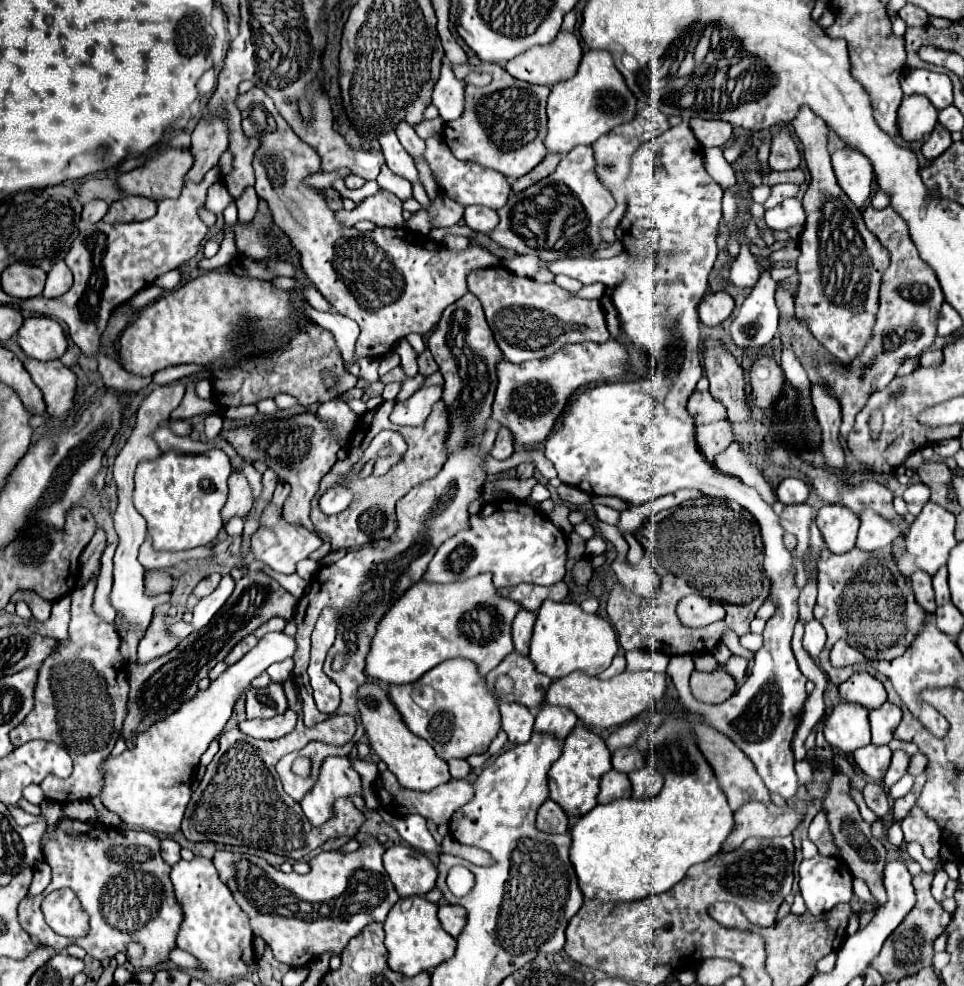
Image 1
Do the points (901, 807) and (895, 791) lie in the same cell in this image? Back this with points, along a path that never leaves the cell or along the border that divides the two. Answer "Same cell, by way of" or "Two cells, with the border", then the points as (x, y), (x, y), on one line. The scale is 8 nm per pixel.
Two cells, with the border (891, 801), (900, 799), (901, 797), (907, 795), (907, 793), (909, 793), (909, 791), (911, 791), (911, 789), (913, 788), (916, 777)

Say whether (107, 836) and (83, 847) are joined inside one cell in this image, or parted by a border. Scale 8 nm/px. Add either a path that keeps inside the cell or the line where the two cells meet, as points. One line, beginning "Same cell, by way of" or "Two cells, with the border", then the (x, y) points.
Same cell, by way of (99, 848)

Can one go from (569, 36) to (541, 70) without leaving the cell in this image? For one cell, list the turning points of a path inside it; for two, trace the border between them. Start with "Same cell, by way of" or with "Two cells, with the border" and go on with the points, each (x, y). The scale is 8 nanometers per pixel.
Same cell, by way of (553, 51)

